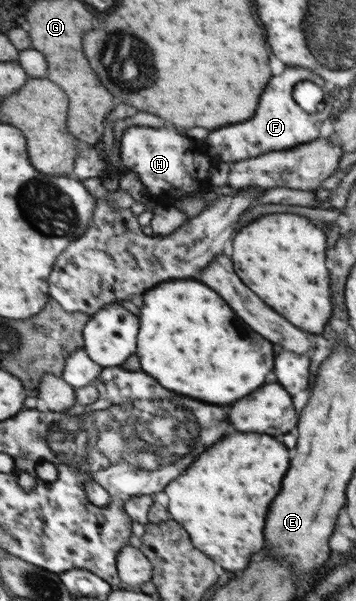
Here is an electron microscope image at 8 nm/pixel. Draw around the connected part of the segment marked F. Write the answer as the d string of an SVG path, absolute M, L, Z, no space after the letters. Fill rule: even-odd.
M286 67L280 75L270 79L270 87L262 91L262 103L258 103L258 115L254 119L248 119L246 123L234 123L222 129L214 129L206 135L205 142L209 147L210 155L215 155L219 161L231 164L235 161L253 158L271 151L289 150L291 147L308 143L318 137L320 123L330 115L333 103L324 95L324 107L318 113L306 115L294 101L292 101L292 87L298 81L312 81L320 83L322 77L314 75L308 69L302 67Z

